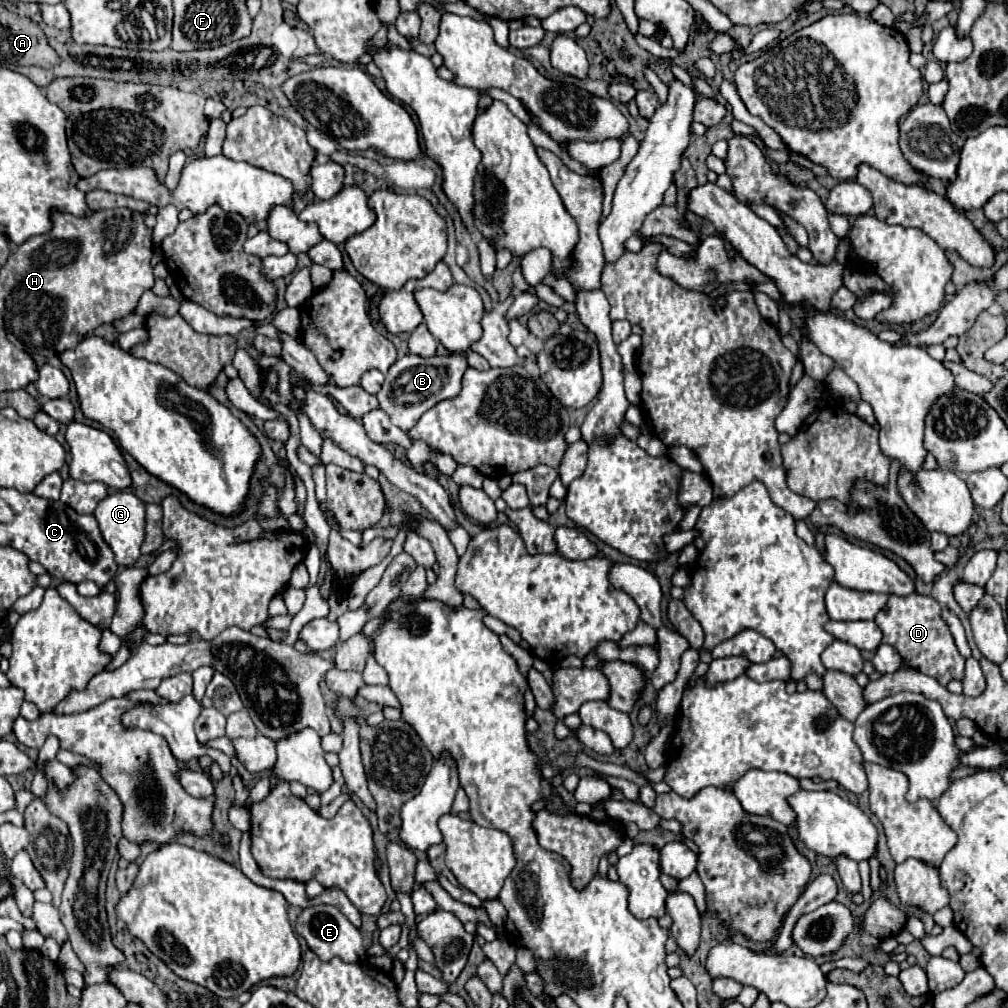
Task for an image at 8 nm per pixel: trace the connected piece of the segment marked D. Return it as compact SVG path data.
M911 594L909 598L889 596L875 622L883 632L883 644L893 646L909 668L935 678L941 686L965 678L965 658L959 654L949 626L941 618L941 604L935 598L921 594Z

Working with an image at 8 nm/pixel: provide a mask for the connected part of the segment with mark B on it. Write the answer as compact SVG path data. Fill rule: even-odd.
M405 354L389 368L381 390L377 392L379 408L389 414L395 426L407 432L421 418L423 412L427 412L437 402L449 398L449 394L459 392L459 384L465 368L467 368L467 358L461 354L453 354L453 360L451 356L431 356L431 360L427 360L417 354Z

